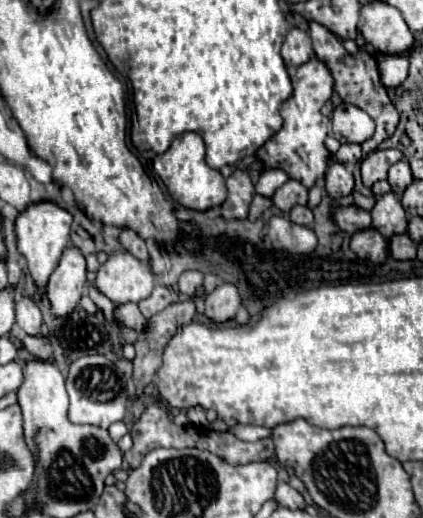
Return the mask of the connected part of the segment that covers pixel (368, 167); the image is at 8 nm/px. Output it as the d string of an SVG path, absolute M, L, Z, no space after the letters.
M376 149L376 151L368 153L360 163L362 183L366 187L372 187L376 181L386 179L386 173L388 173L390 165L394 165L400 159L402 159L402 153L398 149L384 149L384 151Z

